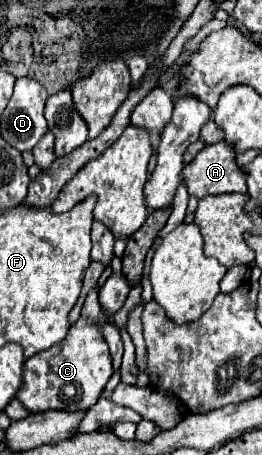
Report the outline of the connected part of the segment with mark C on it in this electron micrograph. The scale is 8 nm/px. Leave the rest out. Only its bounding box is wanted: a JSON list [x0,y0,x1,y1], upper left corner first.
[16,286,112,412]

